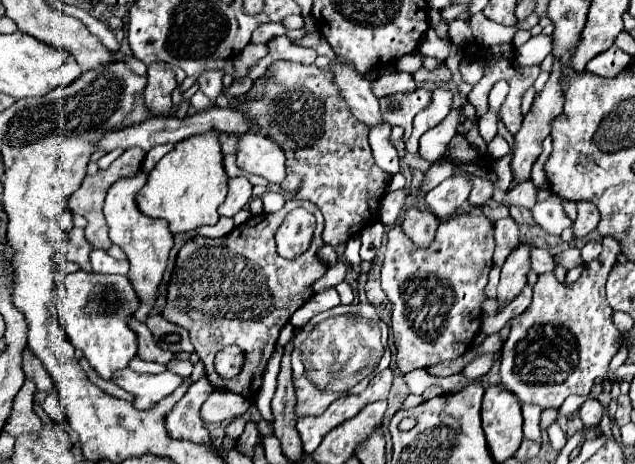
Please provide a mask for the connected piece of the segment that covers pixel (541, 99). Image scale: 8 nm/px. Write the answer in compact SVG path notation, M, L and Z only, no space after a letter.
M553 59L553 71L551 71L551 75L549 75L549 81L545 83L545 89L535 97L535 103L533 103L531 111L523 117L523 125L521 125L519 133L515 135L513 159L511 159L513 181L511 181L509 191L515 189L519 183L531 179L531 167L533 167L535 159L541 155L541 151L543 151L543 139L549 135L553 119L563 111L563 89L561 89L561 85L559 85L559 79L561 79L561 65L559 65L559 59Z

